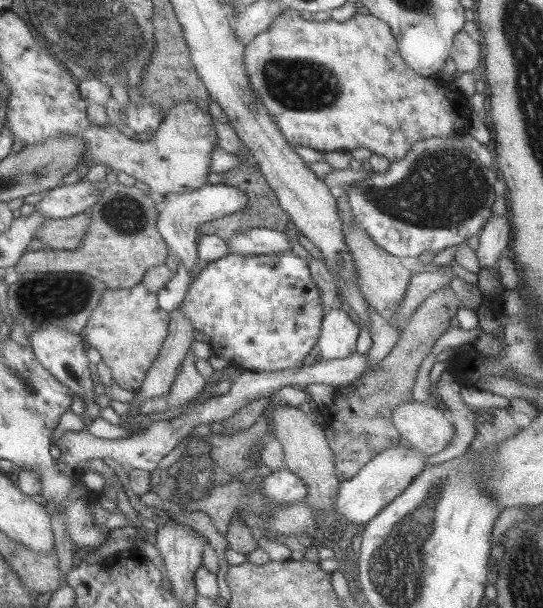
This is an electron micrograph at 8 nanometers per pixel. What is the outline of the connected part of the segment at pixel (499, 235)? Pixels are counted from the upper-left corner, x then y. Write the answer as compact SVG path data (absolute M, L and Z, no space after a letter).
M507 213L500 216L489 216L478 236L479 246L474 250L480 268L495 268L497 258L502 250L509 246L511 227Z

